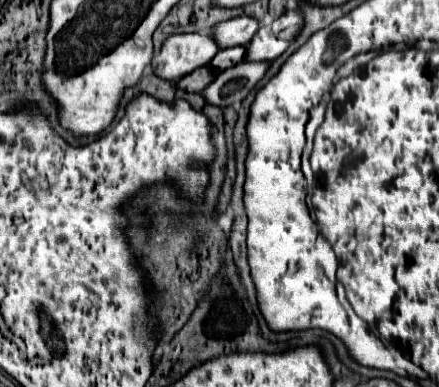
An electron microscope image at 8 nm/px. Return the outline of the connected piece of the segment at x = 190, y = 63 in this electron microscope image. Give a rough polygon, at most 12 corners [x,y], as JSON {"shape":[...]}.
{"shape":[[174,34],[152,58],[162,80],[206,66],[218,52],[202,34]]}

